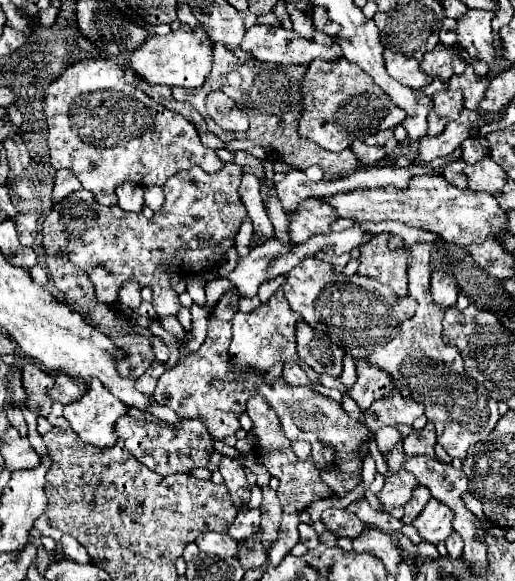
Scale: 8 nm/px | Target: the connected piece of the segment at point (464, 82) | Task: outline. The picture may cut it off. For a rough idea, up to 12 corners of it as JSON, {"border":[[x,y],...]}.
{"border":[[468,64],[464,74],[450,78],[460,88],[466,108],[478,108],[490,86],[490,76],[476,76]]}

